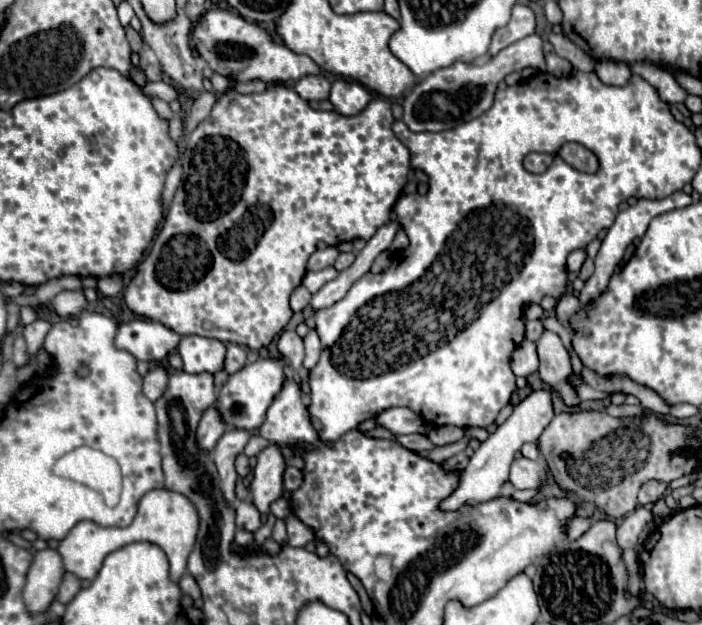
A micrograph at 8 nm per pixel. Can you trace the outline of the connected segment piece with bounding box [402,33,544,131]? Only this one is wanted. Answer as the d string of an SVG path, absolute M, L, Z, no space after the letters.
M532 33L506 49L502 49L496 57L480 61L480 63L454 63L446 69L440 69L416 85L416 89L404 99L404 123L412 131L446 131L480 117L484 111L492 107L496 85L512 71L522 71L524 67L538 67L544 71L544 51L542 37Z

